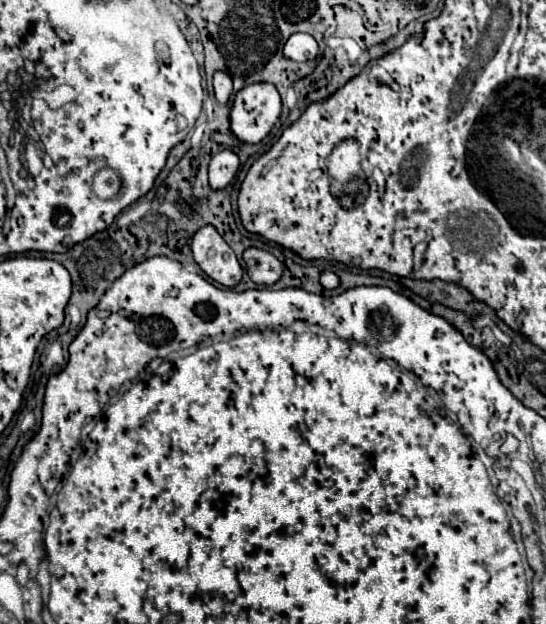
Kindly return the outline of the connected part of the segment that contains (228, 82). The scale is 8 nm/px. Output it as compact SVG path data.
M216 71L214 79L212 79L212 85L214 85L214 95L216 95L218 103L226 103L232 95L232 79L228 77L228 73L226 71Z

